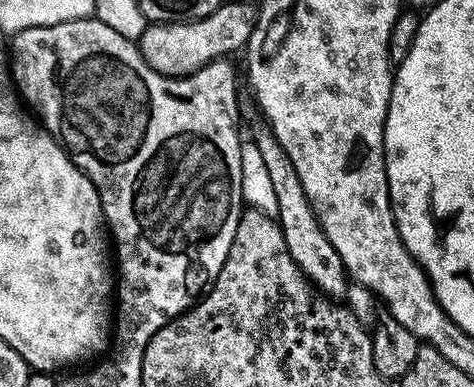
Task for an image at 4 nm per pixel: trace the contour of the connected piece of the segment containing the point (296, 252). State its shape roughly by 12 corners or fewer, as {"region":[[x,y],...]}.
{"region":[[266,121],[249,138],[265,159],[289,256],[320,294],[349,275]]}

